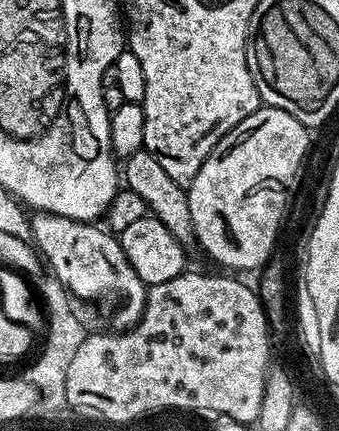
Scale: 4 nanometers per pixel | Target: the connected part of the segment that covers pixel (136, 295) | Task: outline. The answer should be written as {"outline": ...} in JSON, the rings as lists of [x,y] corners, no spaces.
{"outline":[[[34,212],[29,218],[33,232],[32,242],[43,258],[44,264],[54,278],[61,281],[62,287],[74,302],[85,304],[85,313],[93,320],[92,328],[97,331],[120,331],[130,329],[143,315],[147,286],[135,275],[135,267],[127,263],[120,240],[108,228],[97,223],[67,219],[54,213]]]}

